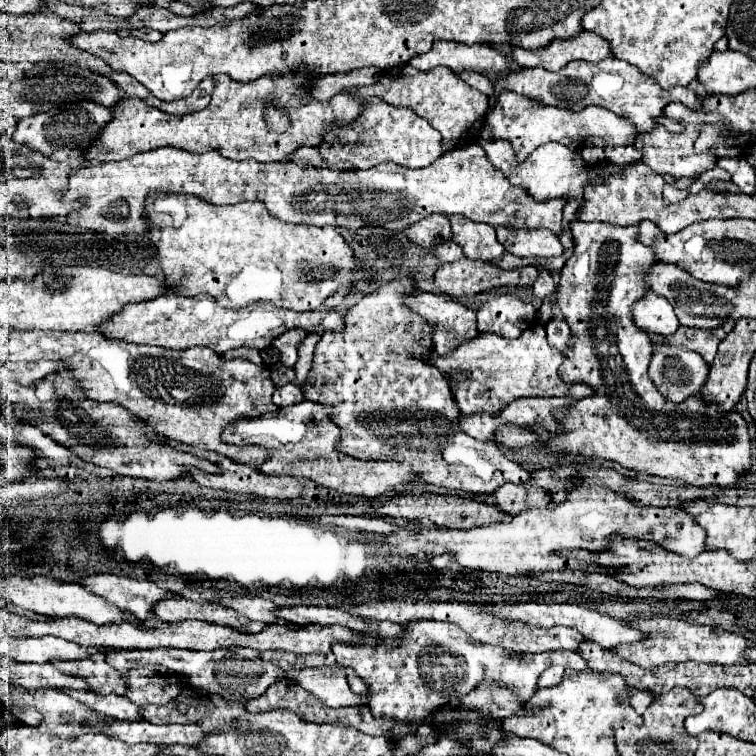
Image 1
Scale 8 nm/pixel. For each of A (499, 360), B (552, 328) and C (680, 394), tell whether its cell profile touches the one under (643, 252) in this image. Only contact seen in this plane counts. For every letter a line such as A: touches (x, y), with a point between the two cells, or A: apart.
A: touches (574, 382)
B: touches (570, 334)
C: touches (660, 389)

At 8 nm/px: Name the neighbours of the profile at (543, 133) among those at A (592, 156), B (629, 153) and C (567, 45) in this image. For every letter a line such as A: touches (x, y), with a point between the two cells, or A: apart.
A: touches (592, 145)
B: touches (617, 145)
C: apart

